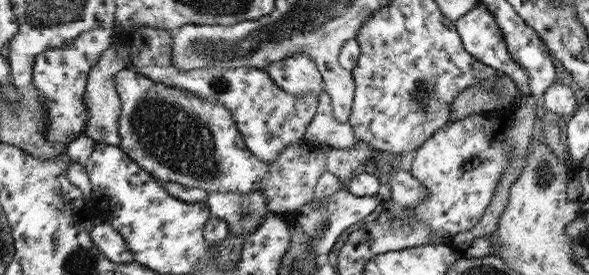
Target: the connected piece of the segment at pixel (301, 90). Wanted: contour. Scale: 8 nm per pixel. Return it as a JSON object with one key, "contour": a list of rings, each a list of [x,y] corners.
{"contour":[[[304,52],[293,53],[283,60],[268,63],[264,69],[282,91],[294,97],[312,95],[318,99],[322,88],[321,74],[317,66]]]}

